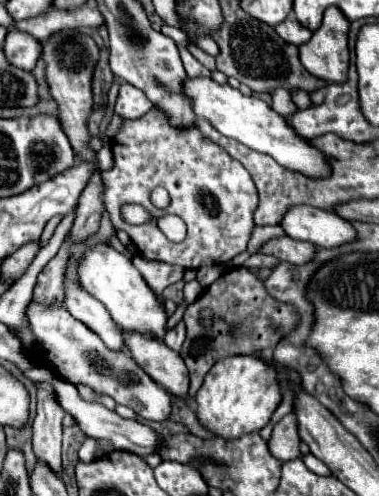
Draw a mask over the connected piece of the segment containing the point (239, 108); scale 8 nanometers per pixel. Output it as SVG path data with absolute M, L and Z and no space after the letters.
M188 77L182 83L184 97L192 103L192 111L196 117L206 119L212 123L224 137L232 137L254 151L266 153L274 157L282 167L290 171L300 171L306 177L324 177L330 175L328 159L322 151L312 147L306 139L298 137L294 129L280 117L270 105L266 105L258 95L242 95L238 89L230 87L228 83L220 85L210 77Z

